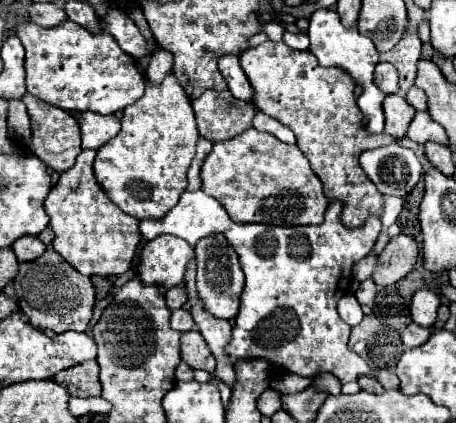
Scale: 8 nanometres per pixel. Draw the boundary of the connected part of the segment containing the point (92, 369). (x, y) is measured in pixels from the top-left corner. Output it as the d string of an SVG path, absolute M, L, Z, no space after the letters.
M88 360L84 364L76 364L72 368L66 368L54 376L58 384L64 384L72 396L78 398L90 398L100 396L102 386L98 380L98 362Z

